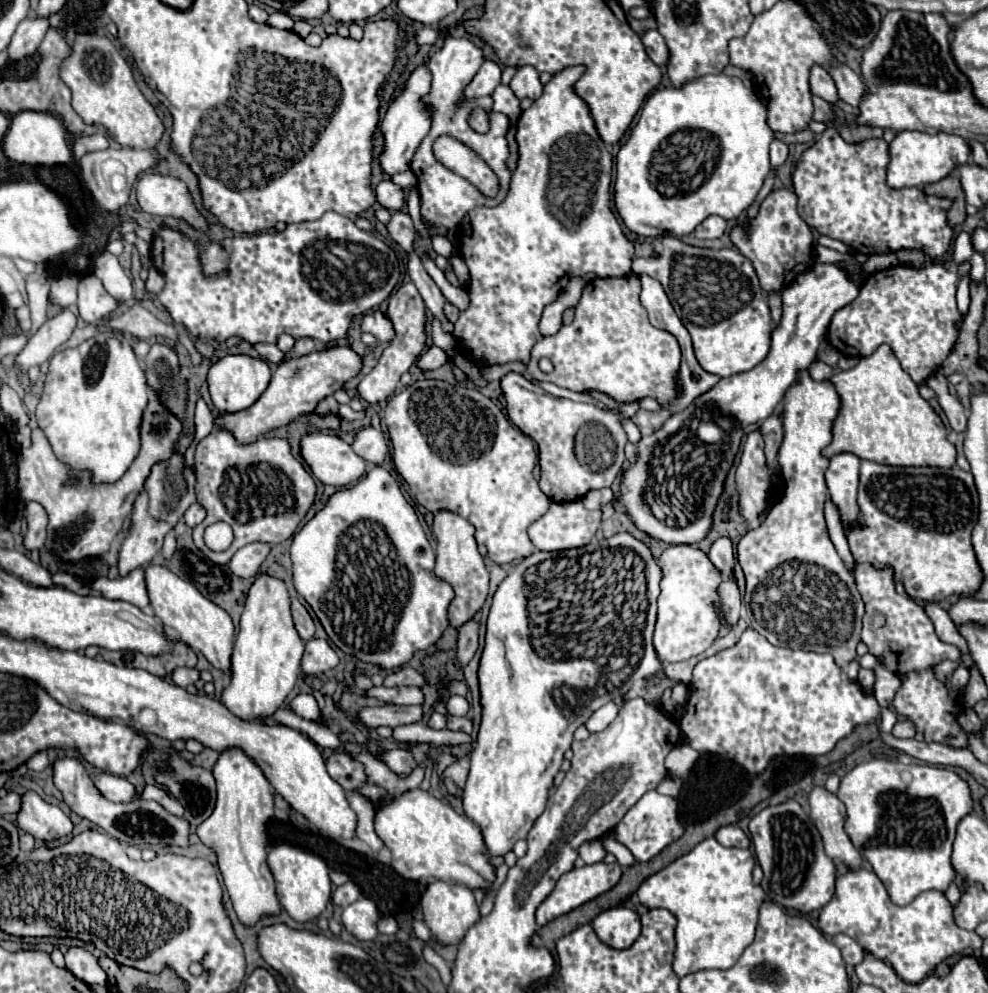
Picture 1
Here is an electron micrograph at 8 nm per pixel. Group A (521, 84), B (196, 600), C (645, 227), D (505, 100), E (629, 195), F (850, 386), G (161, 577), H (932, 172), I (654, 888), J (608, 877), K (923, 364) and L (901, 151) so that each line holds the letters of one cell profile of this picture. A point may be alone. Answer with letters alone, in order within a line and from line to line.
A
B G
C E
D
F
H L
I
J
K

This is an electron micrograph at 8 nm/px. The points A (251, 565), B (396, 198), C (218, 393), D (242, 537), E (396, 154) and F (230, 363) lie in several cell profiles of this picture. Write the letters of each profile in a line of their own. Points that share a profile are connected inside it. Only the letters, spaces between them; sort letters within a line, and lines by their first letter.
A
B
C F
D
E

